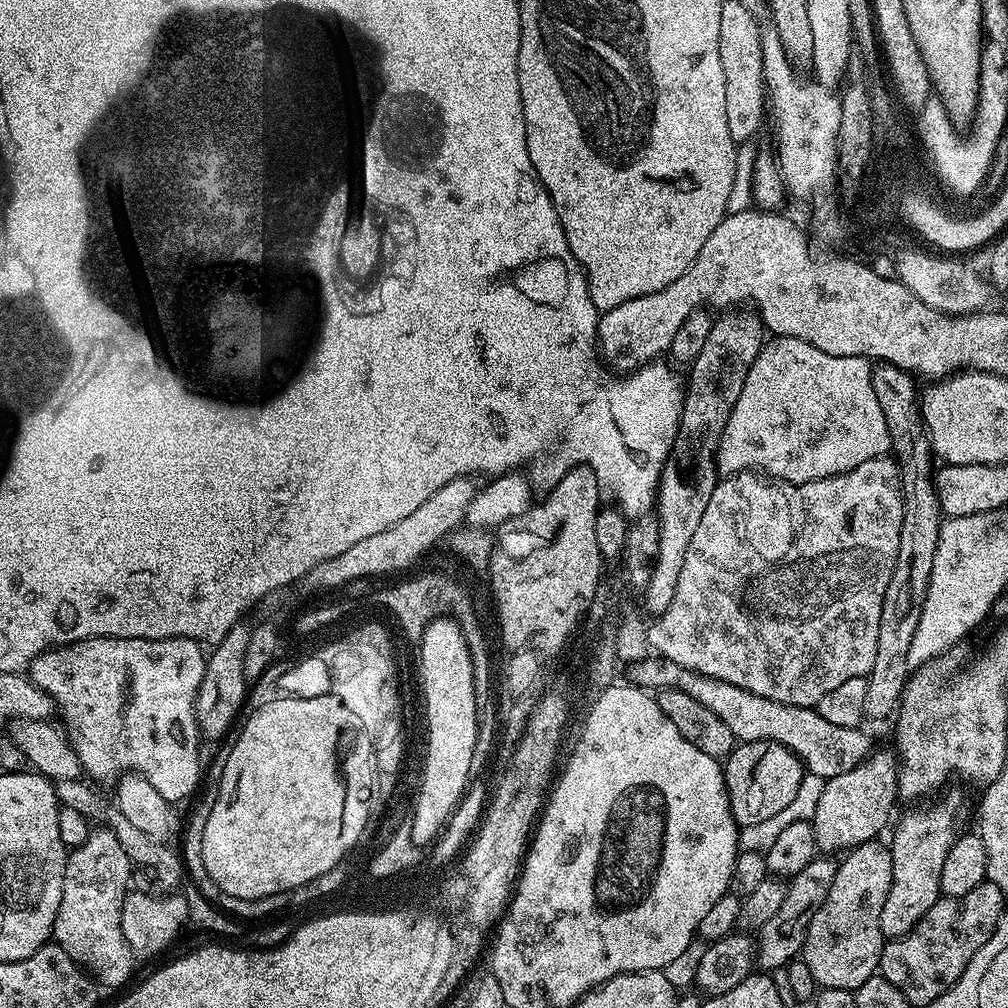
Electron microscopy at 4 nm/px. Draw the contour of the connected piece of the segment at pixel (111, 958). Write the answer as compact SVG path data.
M103 826L89 831L86 842L69 851L68 865L64 868L62 906L58 906L52 940L103 987L105 984L108 988L120 988L132 976L134 957L120 927L122 902L129 892L128 879L133 869L132 860L122 850L122 842Z

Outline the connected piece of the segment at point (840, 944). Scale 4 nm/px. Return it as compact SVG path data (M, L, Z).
M879 839L868 840L858 847L851 849L837 863L834 882L826 902L818 908L807 927L806 938L803 942L801 959L815 978L817 987L830 989L850 989L856 991L870 977L874 976L880 967L881 952L886 938L881 932L882 907L893 882L893 858L889 847L884 846Z

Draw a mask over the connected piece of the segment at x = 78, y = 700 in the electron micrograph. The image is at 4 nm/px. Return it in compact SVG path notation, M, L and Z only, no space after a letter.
M95 636L89 640L79 640L73 644L62 644L59 648L50 648L47 652L38 654L30 665L30 678L39 688L51 698L53 705L58 709L58 716L68 723L66 735L80 759L80 766L85 777L96 780L115 781L125 774L139 774L147 778L154 790L162 794L169 802L184 800L188 795L201 787L200 776L200 744L202 737L199 728L196 727L196 695L198 686L202 686L206 652L200 641L190 638L166 638L165 640L143 640L142 638L102 638Z

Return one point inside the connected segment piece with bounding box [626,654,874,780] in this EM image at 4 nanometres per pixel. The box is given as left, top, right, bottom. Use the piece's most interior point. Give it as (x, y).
(826, 750)

